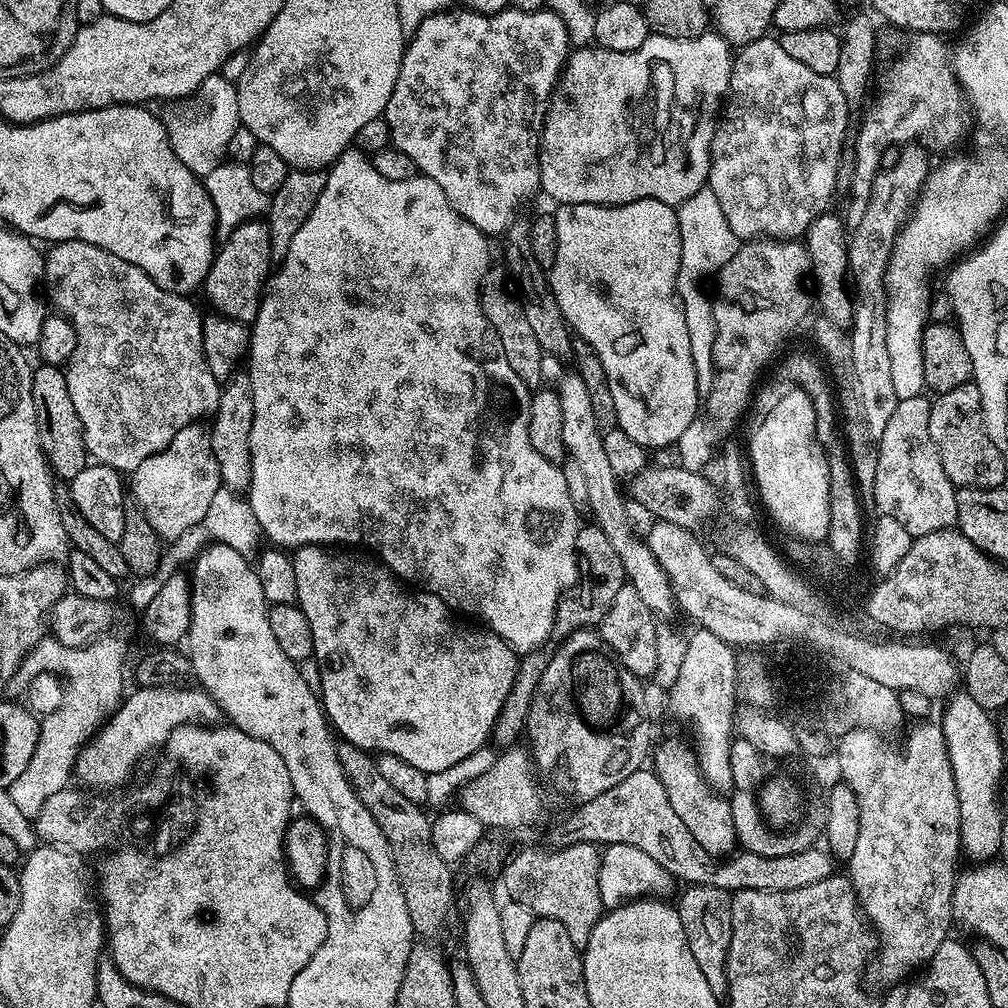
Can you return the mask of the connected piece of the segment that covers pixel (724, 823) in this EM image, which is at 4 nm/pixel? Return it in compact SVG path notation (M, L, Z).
M664 740L659 744L660 741L651 753L650 764L666 790L666 798L670 798L670 806L674 806L674 814L682 818L686 830L694 834L698 846L711 856L723 858L737 851L731 799L708 785L696 761L695 747L684 740Z

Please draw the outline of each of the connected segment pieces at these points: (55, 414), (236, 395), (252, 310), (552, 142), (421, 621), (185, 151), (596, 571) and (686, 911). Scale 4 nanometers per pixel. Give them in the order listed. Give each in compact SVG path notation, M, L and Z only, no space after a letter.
M41 363L32 370L32 397L36 411L36 425L40 449L49 468L61 481L71 482L82 470L87 468L90 457L86 450L82 422L78 418L78 410L74 410L74 401L70 399L68 378L63 367Z
M237 370L221 387L218 406L210 420L210 446L218 462L221 485L236 494L243 493L250 482L250 426L254 426L254 394L247 371Z
M260 218L245 220L222 241L212 257L212 265L202 285L202 292L208 295L208 300L212 303L211 311L237 320L240 324L251 325L260 309L260 300L270 279L272 263L274 264L272 239L267 223Z
M715 31L703 32L698 38L666 38L650 34L638 50L619 52L606 50L599 46L580 46L569 55L552 93L548 112L545 115L544 128L540 136L540 192L561 204L629 204L639 200L657 200L678 206L686 202L700 188L708 183L710 158L712 157L712 139L716 133L718 113L728 94L730 74L734 59L733 45L723 40Z
M307 544L291 553L294 574L298 581L296 603L300 605L302 614L306 614L306 622L310 622L310 630L314 634L314 664L320 667L318 695L322 701L324 714L335 735L343 743L361 748L363 752L397 756L402 758L402 762L410 762L410 766L418 766L418 770L426 773L447 770L462 759L470 758L475 752L481 751L485 747L483 744L489 743L492 727L502 710L502 702L506 702L506 694L510 694L514 686L518 663L516 651L501 636L489 632L483 626L477 627L477 632L468 632L465 636L459 636L452 629L453 609L449 608L446 602L442 602L442 598L438 598L432 592L409 590L392 573L392 569L380 563L379 559L369 558L367 555L347 556L344 552L347 551L329 550L319 544Z
M220 74L207 76L192 102L188 109L180 108L173 116L165 115L164 129L168 132L168 141L174 154L178 154L178 162L182 162L182 166L196 176L205 178L226 160L230 137L236 128L241 127L235 83L225 80Z
M588 522L581 526L578 530L578 538L574 538L574 546L578 575L556 604L554 632L560 638L575 632L577 628L592 628L599 625L610 610L618 590L626 586L622 558L618 558L614 546L610 546L610 538L602 534L602 530L595 522Z
M694 884L683 889L680 900L675 901L678 914L682 918L682 930L686 930L686 942L690 942L690 954L698 962L698 970L706 974L710 990L723 997L728 991L728 969L726 961L730 948L730 906L732 897L729 893L709 884Z

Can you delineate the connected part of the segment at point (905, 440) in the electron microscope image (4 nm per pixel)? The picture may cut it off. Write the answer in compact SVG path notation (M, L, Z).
M921 394L914 398L896 401L894 414L890 414L890 422L886 422L886 430L882 430L882 438L878 442L876 457L876 477L871 499L876 499L879 511L883 515L902 522L913 538L937 532L943 528L952 528L956 522L956 485L950 482L946 470L942 470L942 458L938 458L938 450L934 446L934 438L930 438L930 410L932 400Z

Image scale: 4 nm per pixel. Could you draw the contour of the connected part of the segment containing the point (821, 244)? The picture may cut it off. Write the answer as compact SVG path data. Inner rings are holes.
M829 210L810 222L806 233L808 257L812 263L814 281L814 304L821 315L830 318L838 327L848 330L852 327L852 297L850 291L850 273L848 270L848 242L846 224Z

